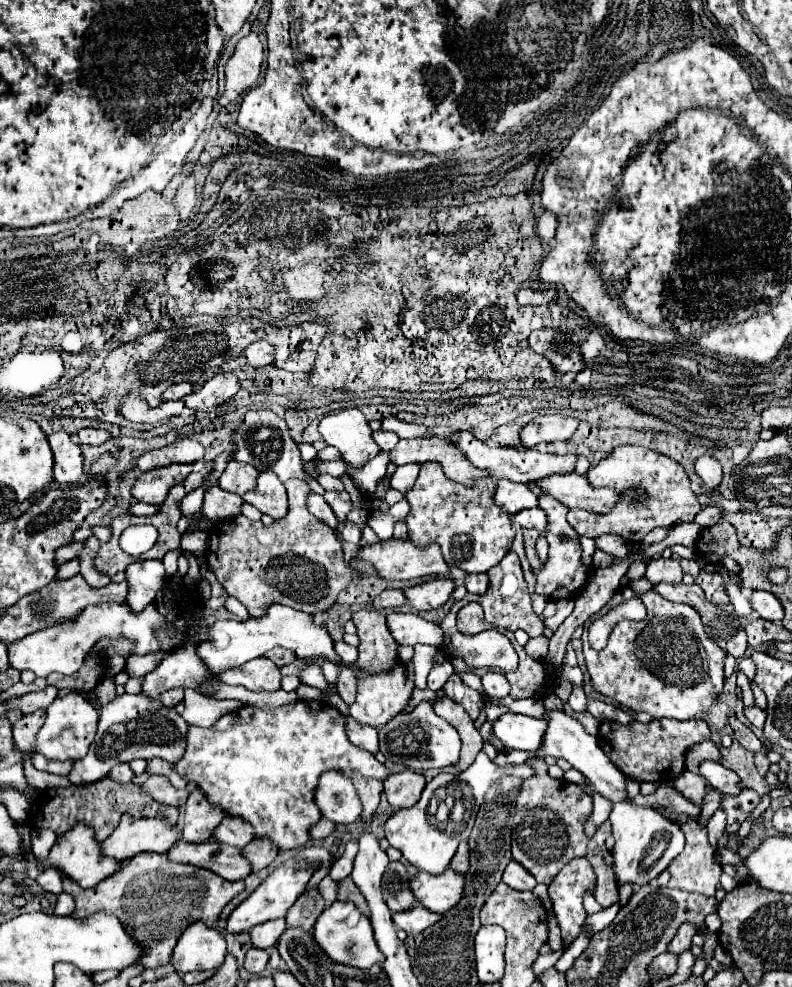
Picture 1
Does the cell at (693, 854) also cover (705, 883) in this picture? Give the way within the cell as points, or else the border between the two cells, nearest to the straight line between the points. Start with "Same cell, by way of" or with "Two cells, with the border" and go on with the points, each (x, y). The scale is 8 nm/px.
Same cell, by way of (702, 869)

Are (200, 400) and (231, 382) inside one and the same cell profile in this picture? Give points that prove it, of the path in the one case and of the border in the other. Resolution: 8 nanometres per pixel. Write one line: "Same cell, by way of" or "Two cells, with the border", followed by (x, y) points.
Same cell, by way of (199, 398)

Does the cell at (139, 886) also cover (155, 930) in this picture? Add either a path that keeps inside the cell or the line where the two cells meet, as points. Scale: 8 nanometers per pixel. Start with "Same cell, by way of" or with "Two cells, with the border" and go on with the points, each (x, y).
Same cell, by way of (154, 905)

